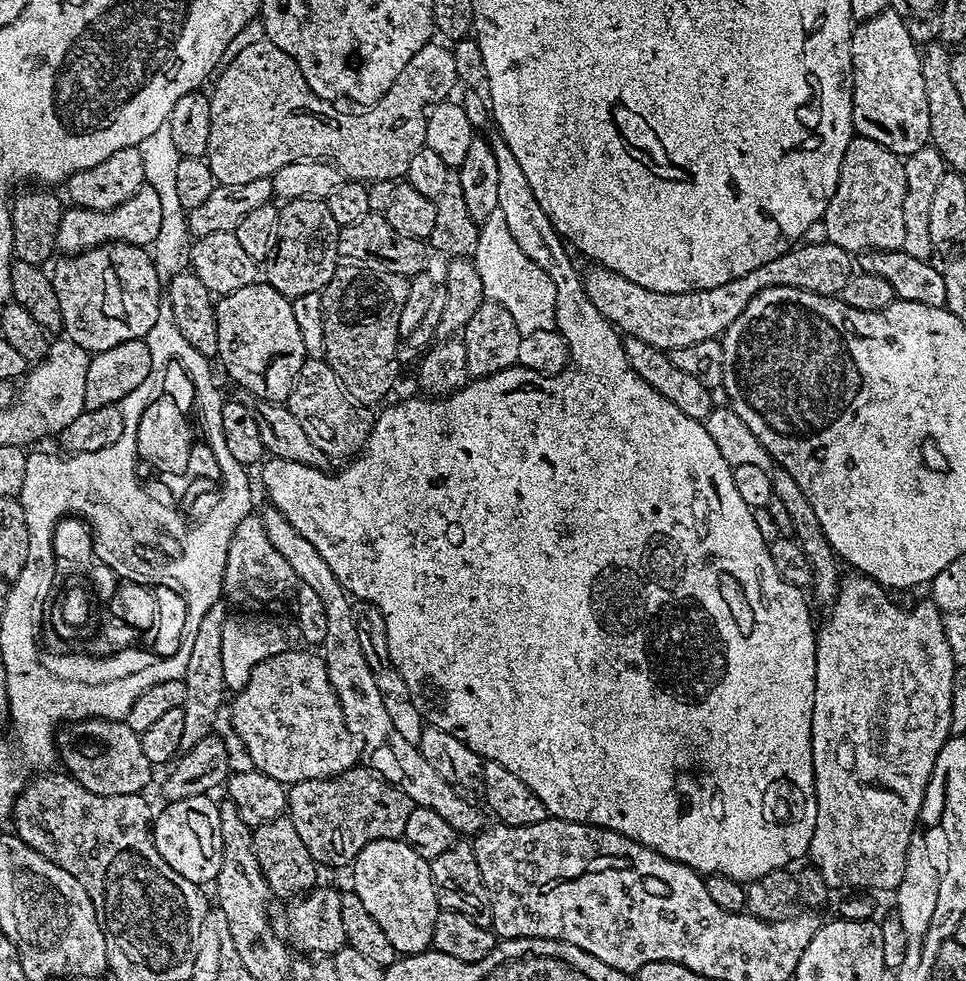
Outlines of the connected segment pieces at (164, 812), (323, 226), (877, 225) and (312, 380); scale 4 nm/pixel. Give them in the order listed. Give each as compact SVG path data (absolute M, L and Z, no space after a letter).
M211 795L191 796L165 803L165 808L155 813L152 825L152 841L166 866L197 886L211 885L218 870L222 870L224 847L220 805L212 799Z
M327 199L287 201L280 208L276 250L266 264L267 284L289 298L323 293L338 267L341 227L341 224L334 222Z
M856 134L846 146L846 154L842 158L838 186L834 190L828 209L824 211L822 229L827 243L842 246L842 250L853 254L862 252L894 252L904 247L906 238L906 218L902 218L902 210L909 203L908 188L910 178L904 169L904 160L895 156L886 146L874 142L870 138Z
M305 359L300 379L286 401L287 408L296 416L302 429L306 430L310 441L320 446L330 457L355 457L368 443L372 432L374 416L370 414L371 409L360 404L358 398L346 390L342 378L338 378L334 369L328 367L327 359L312 359Z

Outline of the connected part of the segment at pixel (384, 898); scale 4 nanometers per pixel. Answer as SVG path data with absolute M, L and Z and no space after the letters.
M375 840L360 851L350 865L351 891L366 906L370 918L382 926L386 938L398 954L427 952L432 948L432 935L438 914L442 911L432 880L432 865L399 840Z

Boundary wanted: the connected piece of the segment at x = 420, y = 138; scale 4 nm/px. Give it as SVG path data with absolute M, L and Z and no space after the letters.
M266 38L254 42L254 46L246 46L246 50L231 57L223 65L222 71L215 77L216 89L210 92L212 133L206 159L217 185L230 188L239 184L251 186L255 180L267 181L290 163L323 161L325 158L339 165L348 180L396 182L407 177L410 158L414 158L414 154L425 147L428 138L430 106L447 101L451 97L448 95L451 94L452 87L458 84L453 49L443 43L436 43L430 42L418 50L394 86L390 86L390 90L377 104L371 105L367 110L352 110L356 112L343 112L342 109L335 108L337 105L333 101L323 100L306 82L298 62L294 62L290 54Z

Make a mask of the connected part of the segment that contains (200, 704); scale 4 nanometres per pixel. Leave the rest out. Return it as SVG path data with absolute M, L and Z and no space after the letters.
M223 603L215 604L206 612L206 618L202 618L202 626L198 629L198 634L195 635L194 646L191 647L189 665L186 666L183 682L186 688L186 698L183 705L184 713L186 714L186 730L182 730L181 749L187 750L198 742L209 739L213 735L212 727L216 724L216 715L220 712L220 703L224 700L226 689L224 687L224 675L222 674L222 626L225 620L228 619L229 609L224 609Z

